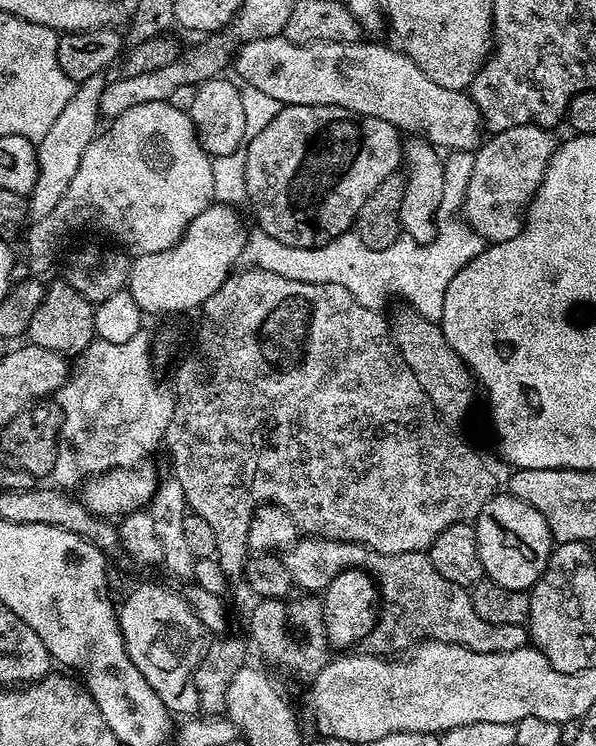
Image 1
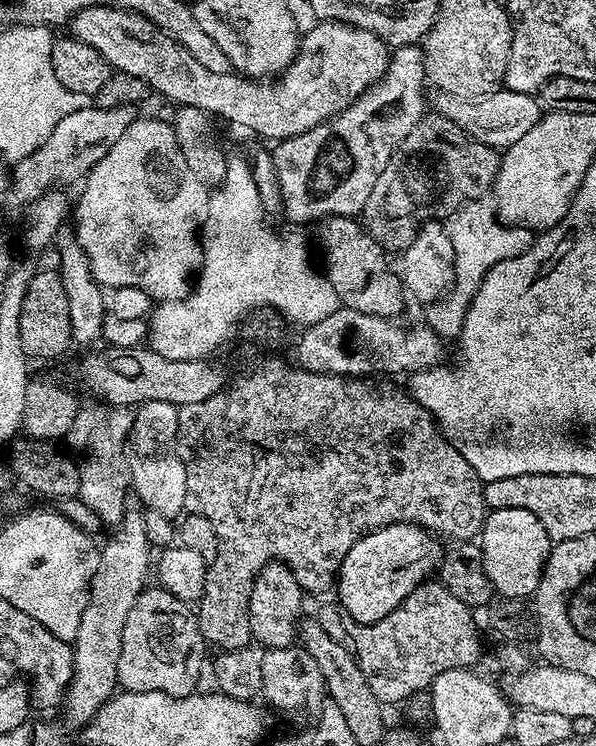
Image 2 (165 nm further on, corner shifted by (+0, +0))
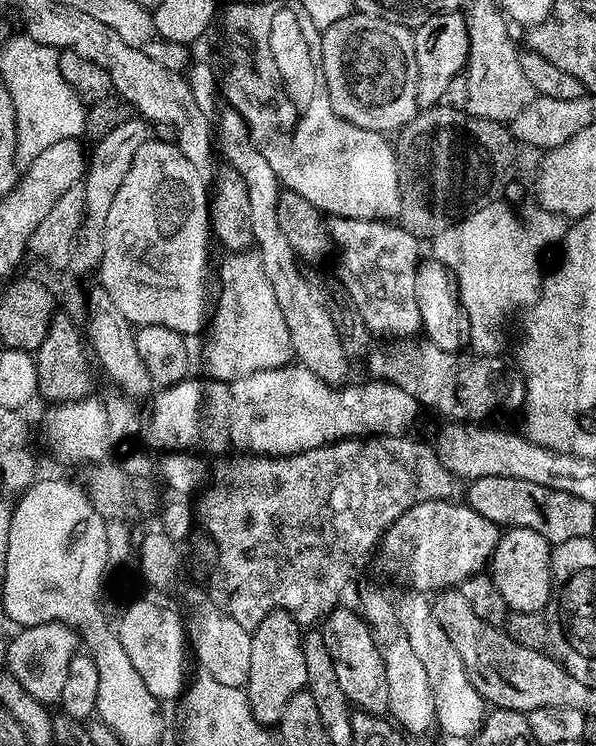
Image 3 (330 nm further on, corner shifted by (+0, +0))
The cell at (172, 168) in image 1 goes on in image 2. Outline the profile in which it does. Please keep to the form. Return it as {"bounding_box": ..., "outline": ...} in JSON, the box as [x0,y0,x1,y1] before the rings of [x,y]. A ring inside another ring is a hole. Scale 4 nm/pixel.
{"bounding_box":[74,118,210,304],"outline":[[[138,118],[130,126],[126,126],[126,134],[122,134],[122,138],[118,138],[118,142],[114,142],[114,146],[110,146],[110,154],[106,154],[106,158],[102,158],[102,162],[98,162],[89,170],[82,181],[82,187],[84,189],[80,192],[80,198],[76,204],[74,202],[74,218],[76,214],[74,235],[78,246],[82,246],[86,258],[90,262],[90,270],[94,274],[96,283],[108,290],[122,287],[137,288],[144,291],[152,302],[170,304],[175,300],[185,300],[193,290],[194,281],[200,271],[200,265],[204,263],[204,249],[200,243],[200,230],[204,223],[204,216],[208,213],[210,192],[205,184],[192,173],[190,166],[186,166],[186,158],[182,158],[182,150],[178,150],[175,127],[155,118],[149,118],[149,120]]]}

